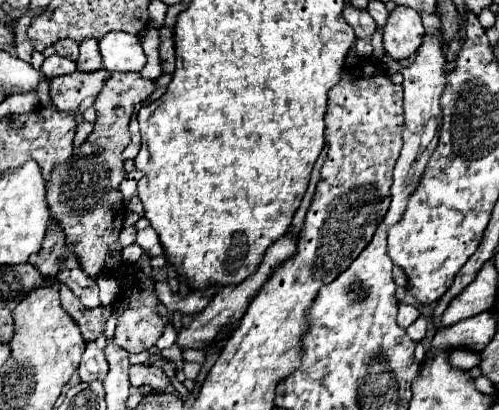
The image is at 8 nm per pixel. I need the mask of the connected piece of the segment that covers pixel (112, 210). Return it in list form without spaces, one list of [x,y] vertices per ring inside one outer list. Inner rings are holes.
[[[128,73],[128,75],[110,75],[102,87],[102,93],[96,97],[96,125],[94,131],[88,135],[88,139],[82,143],[80,151],[72,155],[68,163],[62,167],[56,167],[52,171],[52,179],[46,185],[48,189],[48,207],[52,219],[56,219],[68,239],[72,239],[76,247],[76,255],[80,255],[80,265],[88,275],[98,277],[102,273],[112,275],[116,271],[116,265],[106,255],[106,249],[120,249],[118,235],[122,231],[122,219],[126,213],[126,207],[122,203],[122,193],[118,189],[120,181],[126,177],[122,169],[120,153],[130,143],[128,133],[128,121],[130,113],[134,111],[134,105],[144,101],[154,91],[154,83],[150,79],[140,77],[140,73]],[[96,205],[102,215],[80,215],[80,209],[88,209]]]

